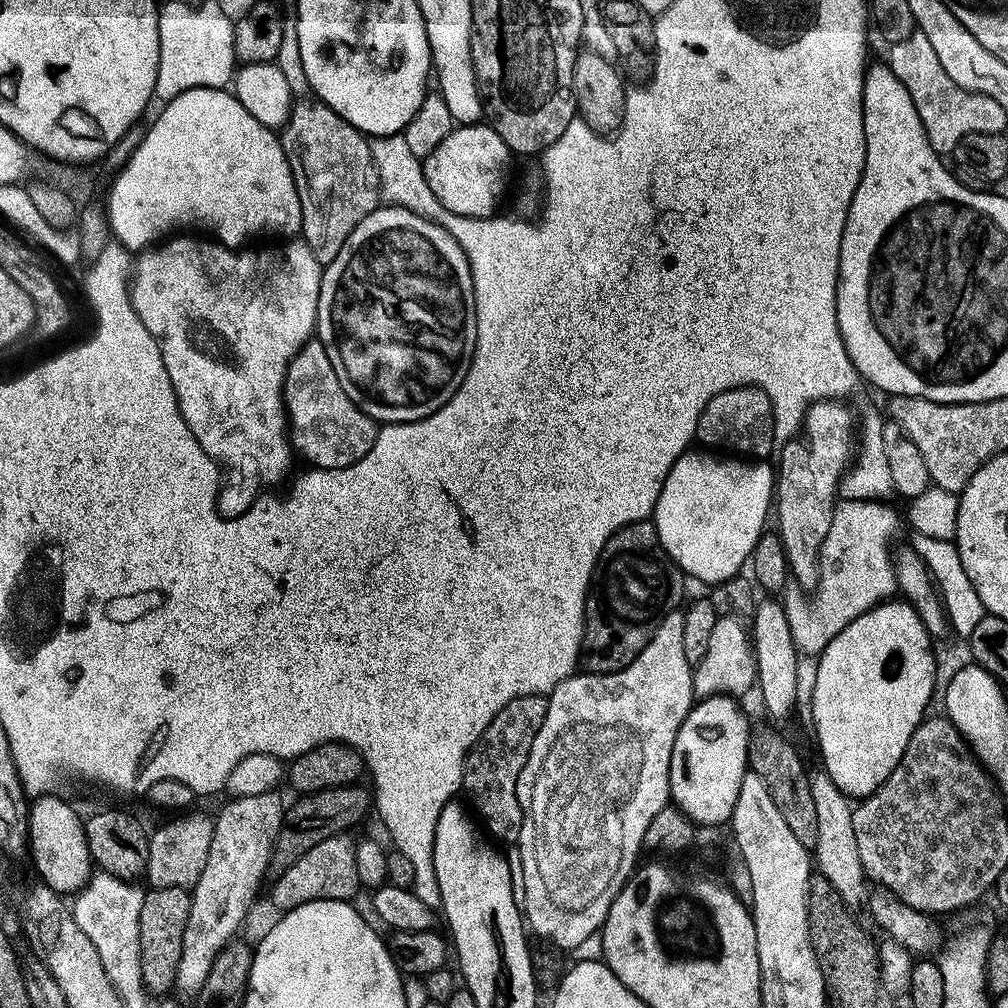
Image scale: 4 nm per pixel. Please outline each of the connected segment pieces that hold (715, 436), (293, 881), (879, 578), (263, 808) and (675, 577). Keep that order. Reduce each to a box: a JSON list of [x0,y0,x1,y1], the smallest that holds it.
[[696,388,774,458],[272,834,362,913],[783,499,902,657],[174,791,286,998],[579,519,686,676]]

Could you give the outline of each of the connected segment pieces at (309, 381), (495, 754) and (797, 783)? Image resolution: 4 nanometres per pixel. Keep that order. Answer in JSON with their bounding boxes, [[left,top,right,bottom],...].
[[286,340,378,470],[463,695,547,841],[748,727,818,849]]

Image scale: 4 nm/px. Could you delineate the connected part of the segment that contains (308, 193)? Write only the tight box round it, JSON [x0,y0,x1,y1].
[282,103,381,266]

